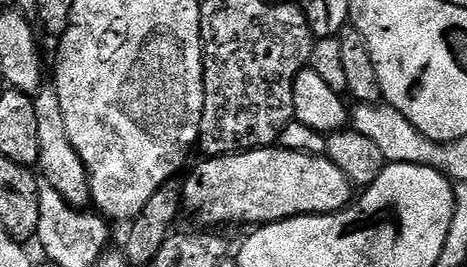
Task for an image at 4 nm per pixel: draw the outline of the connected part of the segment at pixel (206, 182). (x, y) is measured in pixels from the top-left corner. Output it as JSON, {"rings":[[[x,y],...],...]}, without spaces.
{"rings":[[[279,147],[250,149],[226,157],[209,157],[182,181],[182,205],[200,213],[201,226],[220,227],[237,221],[247,227],[271,225],[287,217],[337,213],[353,200],[354,186],[327,155],[315,157]]]}

